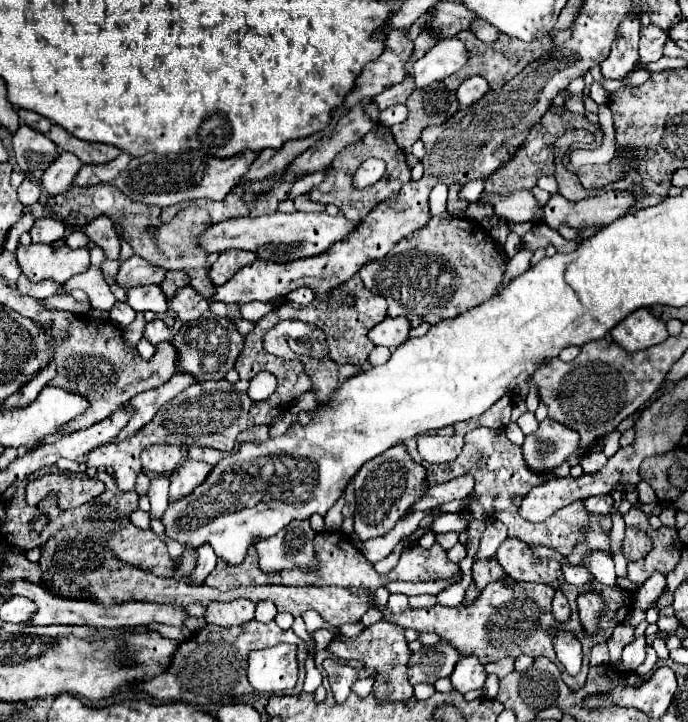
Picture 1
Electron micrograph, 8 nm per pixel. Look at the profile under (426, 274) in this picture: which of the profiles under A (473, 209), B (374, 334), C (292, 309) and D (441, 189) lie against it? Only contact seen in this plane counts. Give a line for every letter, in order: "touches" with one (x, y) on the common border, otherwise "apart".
A: touches (471, 219)
B: touches (401, 316)
C: touches (374, 292)
D: touches (439, 215)

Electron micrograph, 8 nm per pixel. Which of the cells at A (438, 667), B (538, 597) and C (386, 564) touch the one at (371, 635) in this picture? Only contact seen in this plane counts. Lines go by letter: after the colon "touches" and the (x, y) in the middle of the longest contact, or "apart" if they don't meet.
A: touches (407, 673)
B: touches (394, 623)
C: apart

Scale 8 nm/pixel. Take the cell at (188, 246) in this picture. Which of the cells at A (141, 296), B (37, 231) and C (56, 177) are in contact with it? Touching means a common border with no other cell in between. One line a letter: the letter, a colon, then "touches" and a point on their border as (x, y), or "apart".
A: apart
B: touches (58, 216)
C: touches (61, 194)

